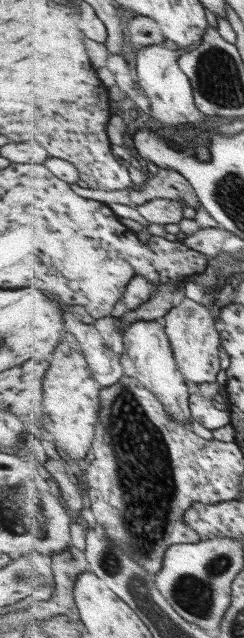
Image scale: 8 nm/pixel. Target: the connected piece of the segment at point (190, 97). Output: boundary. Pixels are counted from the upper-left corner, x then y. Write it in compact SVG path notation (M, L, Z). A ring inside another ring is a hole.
M149 45L138 52L137 73L140 79L139 86L151 100L150 125L153 130L161 127L181 127L181 125L199 125L205 127L205 113L200 111L196 103L196 88L189 75L181 69L180 60L185 55L183 51L169 49L167 45Z

